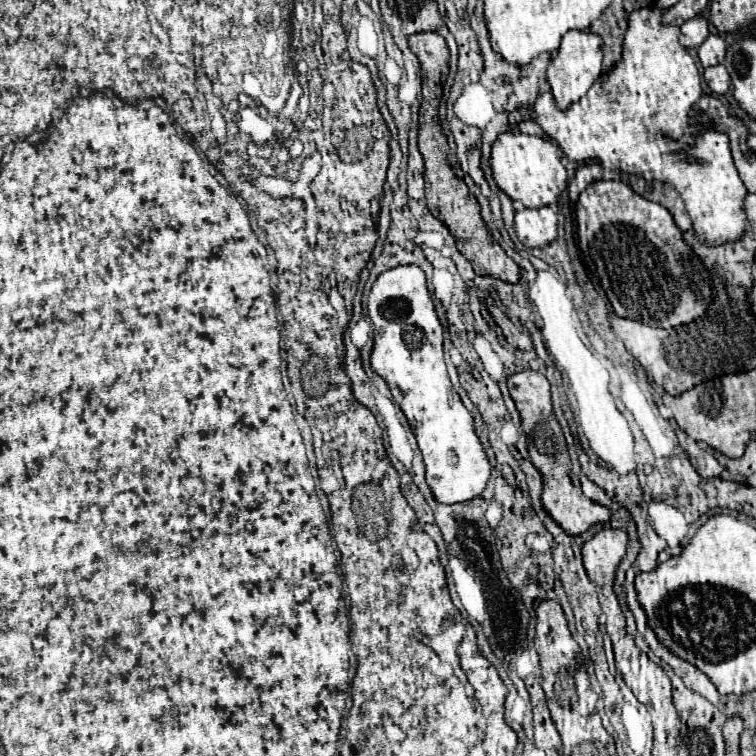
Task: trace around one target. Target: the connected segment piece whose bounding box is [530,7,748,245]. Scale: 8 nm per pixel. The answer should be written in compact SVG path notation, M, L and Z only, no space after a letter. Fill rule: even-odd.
M660 9L634 11L624 33L622 61L568 111L558 111L554 97L546 93L538 97L530 115L570 161L600 159L598 163L608 171L626 171L642 175L646 181L672 183L686 203L698 237L706 245L722 245L738 241L748 227L742 207L748 191L732 163L728 135L700 131L688 123L688 111L700 99L702 87L698 67L678 43L678 35L678 27L662 25ZM686 155L702 163L684 163Z

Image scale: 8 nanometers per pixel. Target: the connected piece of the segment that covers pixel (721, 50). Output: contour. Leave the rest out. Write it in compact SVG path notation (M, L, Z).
M710 35L700 47L698 47L698 59L704 69L714 67L716 63L724 63L726 55L726 43L720 35Z

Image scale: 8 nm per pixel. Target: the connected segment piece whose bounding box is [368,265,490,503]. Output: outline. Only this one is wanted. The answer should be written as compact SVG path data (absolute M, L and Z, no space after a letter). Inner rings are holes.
M416 265L394 267L392 271L382 273L372 285L368 297L368 317L374 325L374 349L370 355L372 369L386 381L394 401L400 405L402 413L408 419L408 425L416 435L426 465L426 483L432 489L434 499L438 503L464 503L478 497L488 483L490 463L474 433L474 419L470 411L462 405L458 393L448 379L442 355L442 325L436 317L424 273Z

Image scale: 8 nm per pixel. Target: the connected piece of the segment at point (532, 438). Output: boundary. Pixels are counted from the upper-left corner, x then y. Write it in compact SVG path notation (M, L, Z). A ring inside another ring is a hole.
M520 371L508 377L508 391L516 403L516 409L522 419L522 429L528 435L528 459L540 471L544 481L542 491L542 505L544 511L568 533L580 535L588 531L596 523L606 523L610 519L610 509L590 501L584 497L578 479L570 471L570 457L566 449L566 441L562 429L554 417L552 403L550 403L550 383L538 371Z

